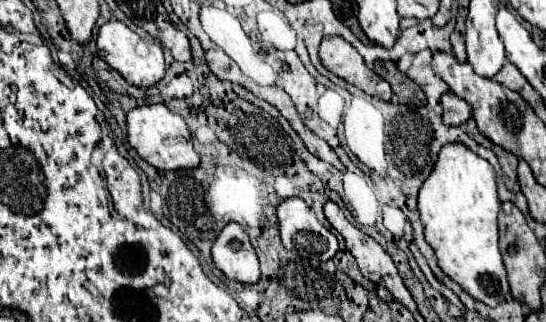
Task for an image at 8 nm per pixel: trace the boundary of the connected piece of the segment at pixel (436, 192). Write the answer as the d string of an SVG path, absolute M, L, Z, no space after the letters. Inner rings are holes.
M447 142L439 150L429 178L419 188L417 204L425 240L435 250L439 268L475 300L481 300L487 306L505 302L509 296L509 284L497 244L497 214L501 202L497 198L493 166L471 152L465 144Z

